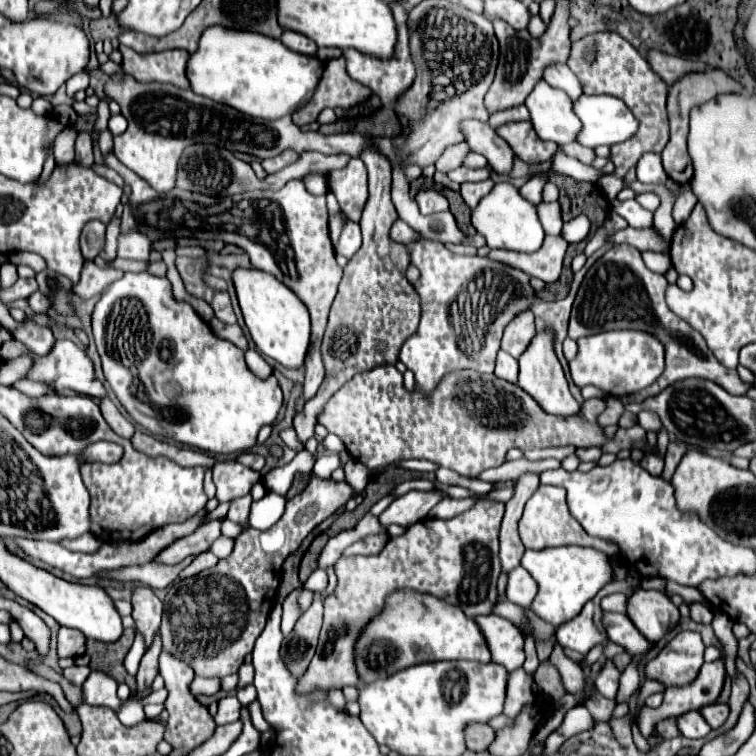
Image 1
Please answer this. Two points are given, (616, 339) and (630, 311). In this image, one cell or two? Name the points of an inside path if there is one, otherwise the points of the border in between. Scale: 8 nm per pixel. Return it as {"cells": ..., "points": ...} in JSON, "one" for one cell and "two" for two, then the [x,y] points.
{"cells":"two","points":[[577,341],[585,336],[592,336],[593,334],[611,330],[631,329],[647,331],[649,334],[655,335],[664,344],[666,363]]}

